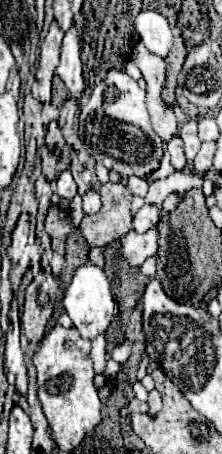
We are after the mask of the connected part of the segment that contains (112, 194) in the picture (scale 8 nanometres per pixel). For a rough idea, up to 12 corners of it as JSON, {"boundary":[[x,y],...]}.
{"boundary":[[101,186],[101,210],[75,228],[89,246],[131,230],[131,192]]}

